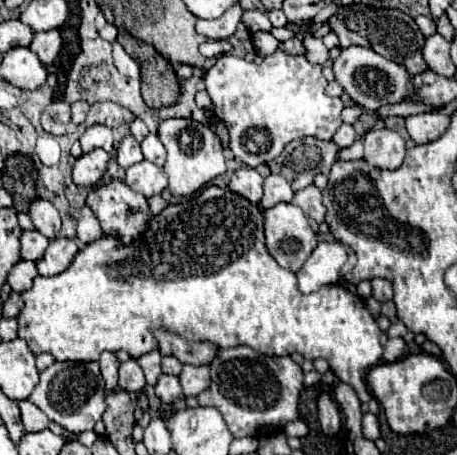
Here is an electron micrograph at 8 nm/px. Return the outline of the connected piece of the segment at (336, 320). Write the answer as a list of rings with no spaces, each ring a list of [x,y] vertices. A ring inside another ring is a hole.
[[[209,186],[205,188],[201,194],[189,198],[189,202],[179,202],[179,204],[169,204],[159,216],[153,216],[151,222],[149,222],[151,228],[145,230],[145,234],[137,240],[133,240],[131,244],[123,246],[123,244],[117,244],[119,238],[117,236],[103,236],[91,244],[87,244],[73,260],[73,264],[63,272],[63,274],[57,274],[57,276],[51,276],[51,278],[43,278],[43,276],[37,276],[35,282],[33,282],[33,288],[31,290],[25,290],[21,294],[23,302],[25,302],[25,308],[21,310],[21,314],[17,316],[19,320],[19,338],[23,338],[29,346],[29,350],[33,354],[41,354],[41,352],[49,352],[53,354],[59,362],[65,362],[65,360],[73,360],[73,362],[89,362],[89,360],[97,360],[101,356],[101,352],[109,350],[109,352],[117,352],[117,350],[125,350],[129,356],[133,358],[139,358],[151,350],[157,350],[157,340],[153,338],[153,332],[155,330],[167,330],[167,332],[173,332],[185,340],[207,340],[207,342],[213,342],[217,344],[219,348],[231,348],[231,346],[249,346],[261,354],[267,354],[267,356],[285,356],[285,354],[293,354],[293,352],[299,352],[303,358],[309,358],[309,360],[315,360],[315,358],[325,358],[331,366],[331,370],[339,376],[341,382],[345,384],[351,384],[359,396],[361,402],[369,402],[371,400],[371,394],[367,390],[367,372],[377,366],[381,362],[381,354],[383,354],[383,348],[381,348],[381,330],[375,322],[375,318],[369,314],[367,306],[365,306],[365,300],[355,296],[353,292],[349,292],[347,288],[343,288],[341,284],[329,284],[329,286],[323,286],[319,292],[313,292],[313,294],[301,294],[299,288],[297,288],[297,276],[295,272],[291,270],[285,270],[277,264],[277,260],[267,252],[265,248],[265,236],[263,236],[263,212],[259,210],[257,204],[251,204],[247,198],[243,198],[241,194],[235,194],[227,188],[219,188],[219,186]],[[143,240],[145,240],[145,246],[149,250],[149,264],[145,264],[143,268]]]

